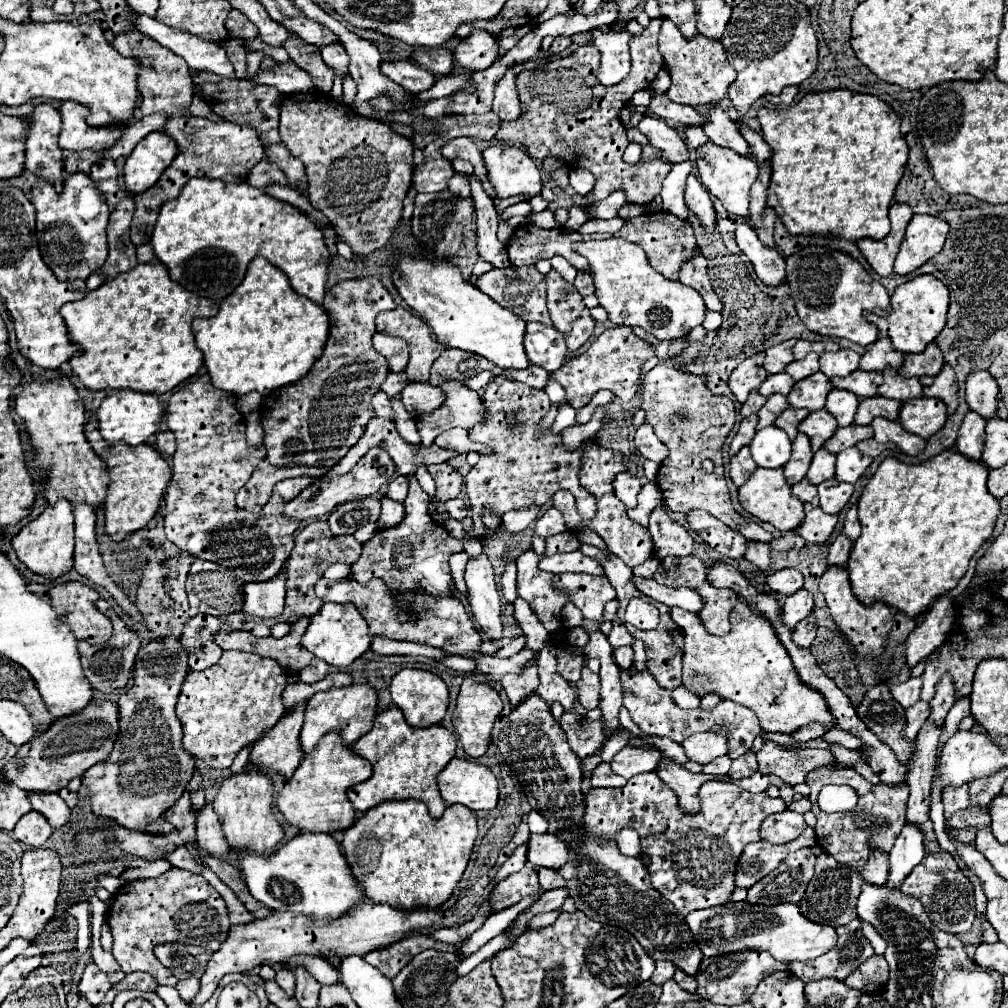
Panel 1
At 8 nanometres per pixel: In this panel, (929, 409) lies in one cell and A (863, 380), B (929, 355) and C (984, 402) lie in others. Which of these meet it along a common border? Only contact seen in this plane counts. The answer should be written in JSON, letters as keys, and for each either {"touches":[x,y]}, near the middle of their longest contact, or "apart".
{"A":"apart","B":"apart","C":"apart"}

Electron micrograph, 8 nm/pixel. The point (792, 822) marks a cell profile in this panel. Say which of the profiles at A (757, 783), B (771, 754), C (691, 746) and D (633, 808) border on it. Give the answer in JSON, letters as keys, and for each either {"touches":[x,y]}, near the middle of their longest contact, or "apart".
{"A":"apart","B":"apart","C":"apart","D":{"touches":[768,815]}}

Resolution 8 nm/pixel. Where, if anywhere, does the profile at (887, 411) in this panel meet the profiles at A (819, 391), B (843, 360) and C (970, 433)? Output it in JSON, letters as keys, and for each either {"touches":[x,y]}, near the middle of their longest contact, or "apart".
{"A":"apart","B":"apart","C":"apart"}

